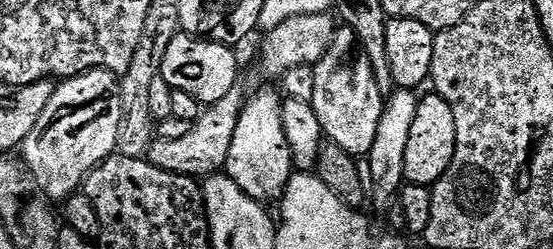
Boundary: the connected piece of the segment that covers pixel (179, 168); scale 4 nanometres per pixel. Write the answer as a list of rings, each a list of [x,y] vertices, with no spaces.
[[[236,85],[227,95],[220,97],[220,101],[209,104],[205,108],[198,121],[190,124],[188,133],[184,133],[184,137],[176,141],[168,141],[161,137],[155,138],[148,152],[150,163],[168,173],[191,177],[209,177],[221,172],[228,161],[237,122],[240,121],[247,100],[248,92],[246,93],[242,85]]]

